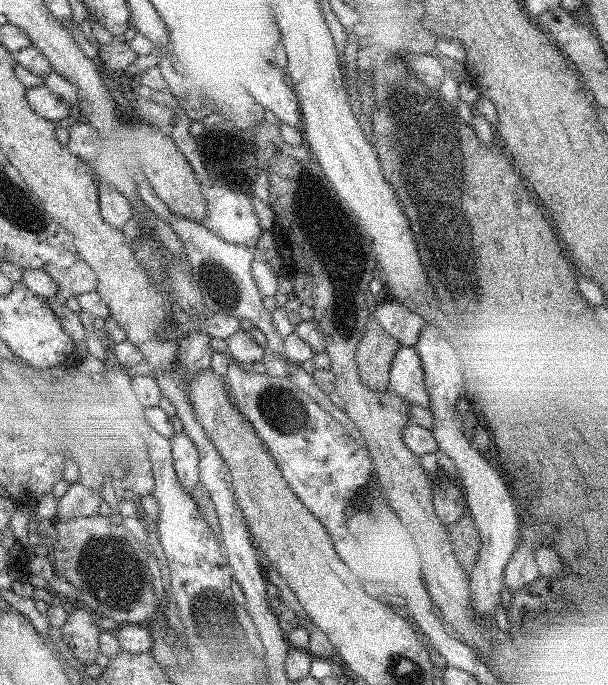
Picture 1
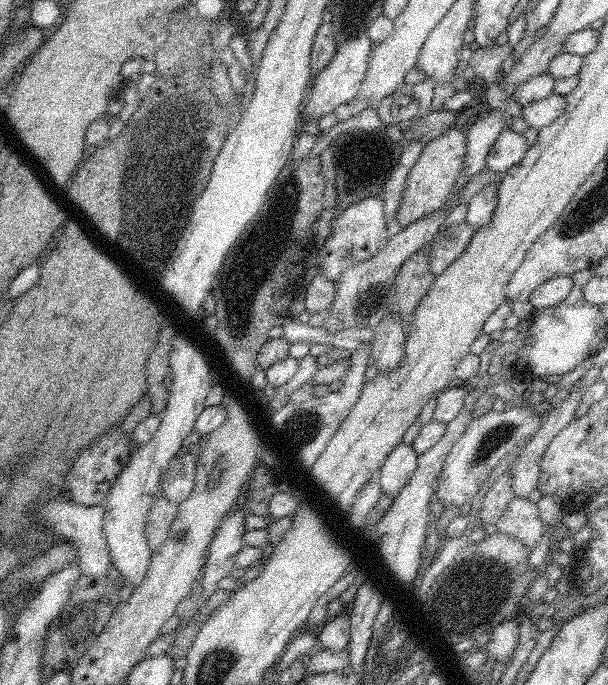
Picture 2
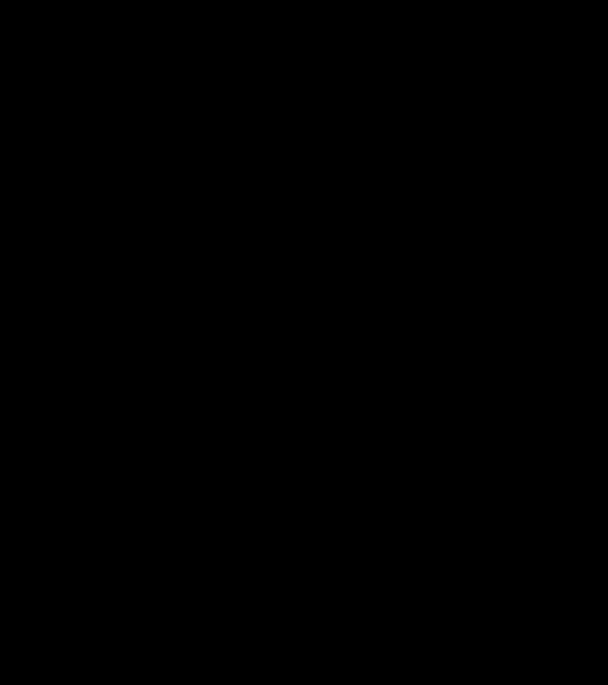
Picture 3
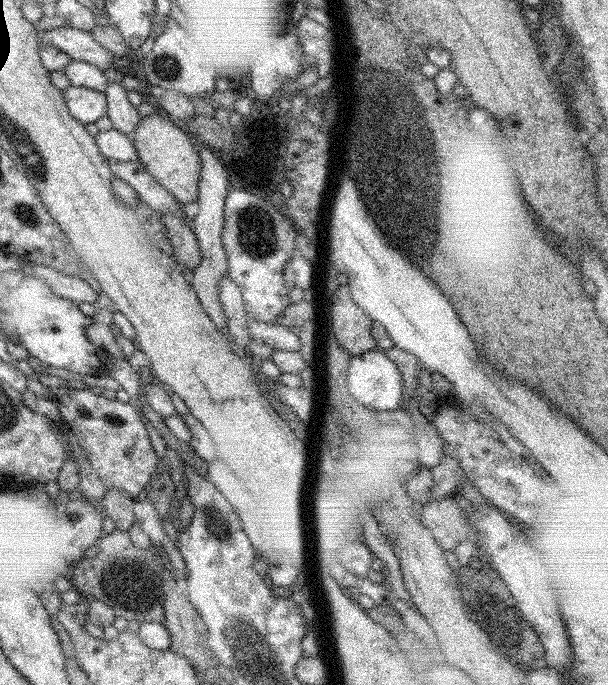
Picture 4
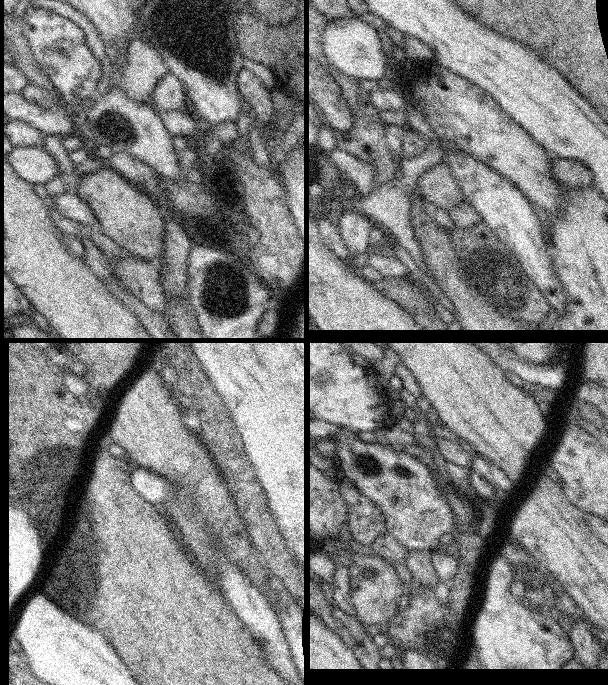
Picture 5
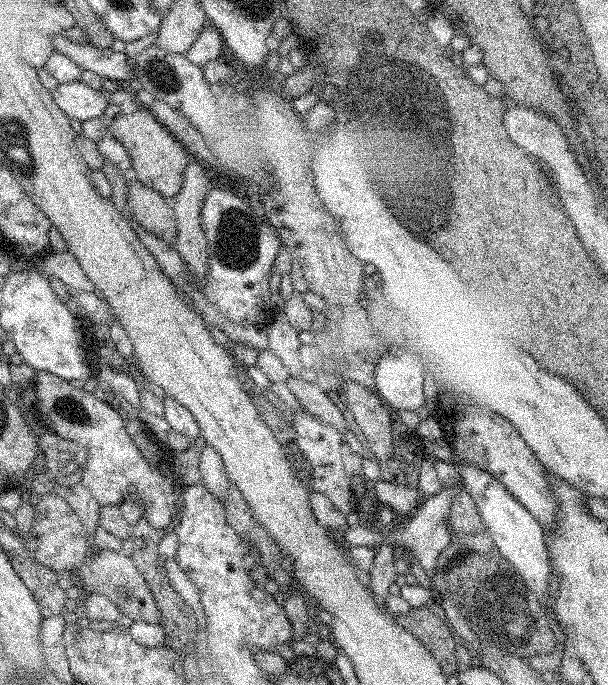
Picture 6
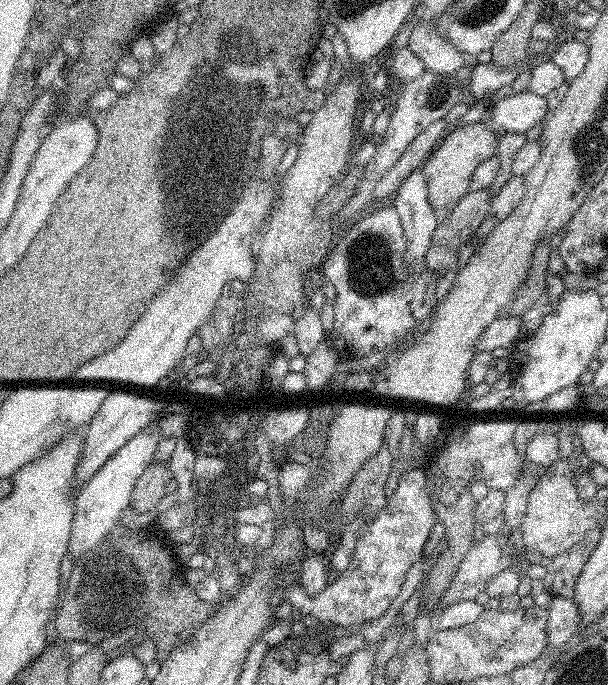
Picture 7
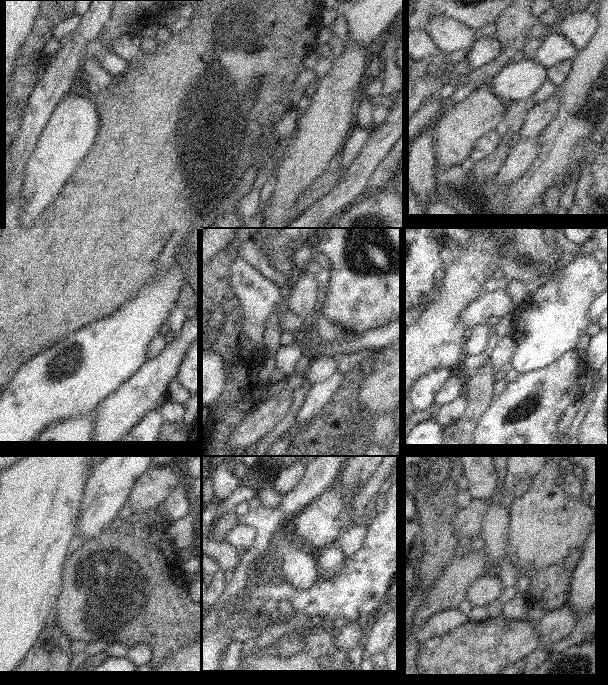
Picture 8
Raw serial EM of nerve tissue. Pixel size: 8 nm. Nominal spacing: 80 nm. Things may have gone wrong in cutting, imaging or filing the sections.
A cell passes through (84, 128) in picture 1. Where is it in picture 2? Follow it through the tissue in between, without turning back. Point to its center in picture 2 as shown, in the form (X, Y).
(509, 149)

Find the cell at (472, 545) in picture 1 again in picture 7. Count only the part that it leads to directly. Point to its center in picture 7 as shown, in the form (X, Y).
(151, 487)

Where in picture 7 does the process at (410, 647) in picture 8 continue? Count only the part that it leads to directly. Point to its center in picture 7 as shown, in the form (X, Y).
(415, 673)

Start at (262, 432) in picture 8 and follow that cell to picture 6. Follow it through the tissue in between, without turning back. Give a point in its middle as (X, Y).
(311, 399)

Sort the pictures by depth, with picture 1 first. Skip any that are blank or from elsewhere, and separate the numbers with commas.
1, 2, 4, 5, 6, 7, 8

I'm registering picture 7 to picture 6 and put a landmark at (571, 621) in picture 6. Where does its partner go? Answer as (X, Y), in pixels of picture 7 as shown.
(37, 605)

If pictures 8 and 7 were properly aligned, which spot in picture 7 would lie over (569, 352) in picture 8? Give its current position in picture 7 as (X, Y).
(569, 384)

